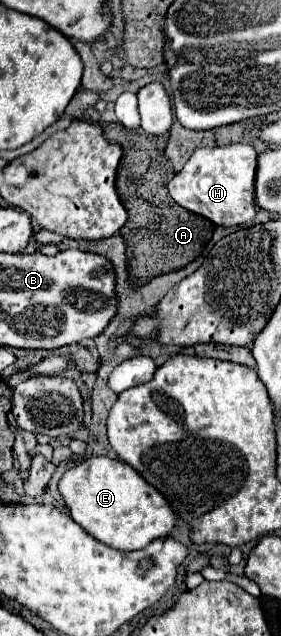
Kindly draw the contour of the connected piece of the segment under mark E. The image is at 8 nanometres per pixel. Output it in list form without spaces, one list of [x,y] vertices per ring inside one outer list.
[[[90,457],[80,465],[68,469],[58,481],[58,489],[64,497],[70,517],[86,533],[112,549],[142,549],[150,541],[166,537],[176,523],[168,501],[164,501],[164,497],[124,461]]]

